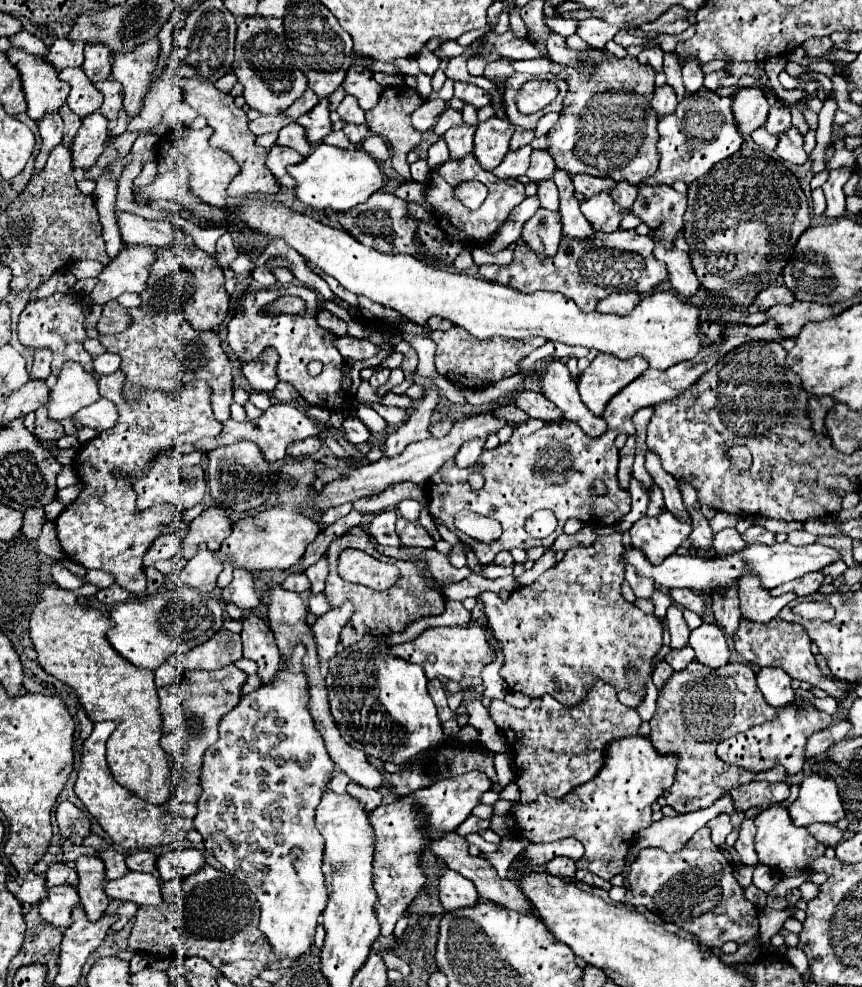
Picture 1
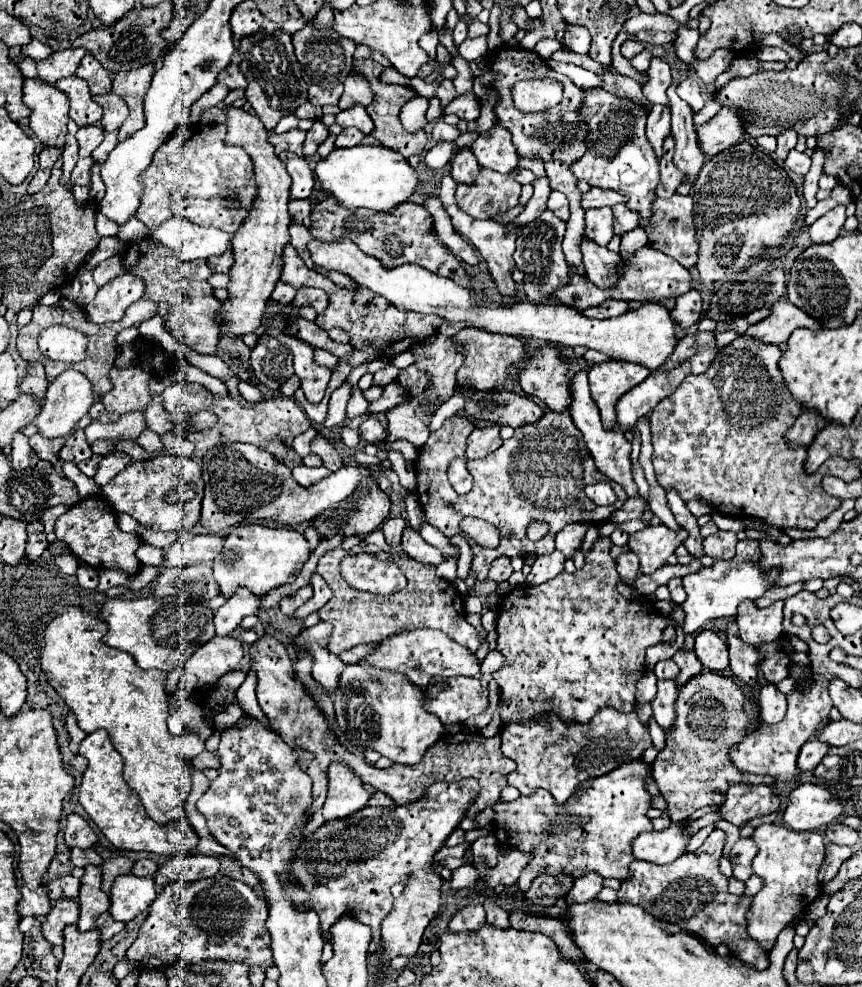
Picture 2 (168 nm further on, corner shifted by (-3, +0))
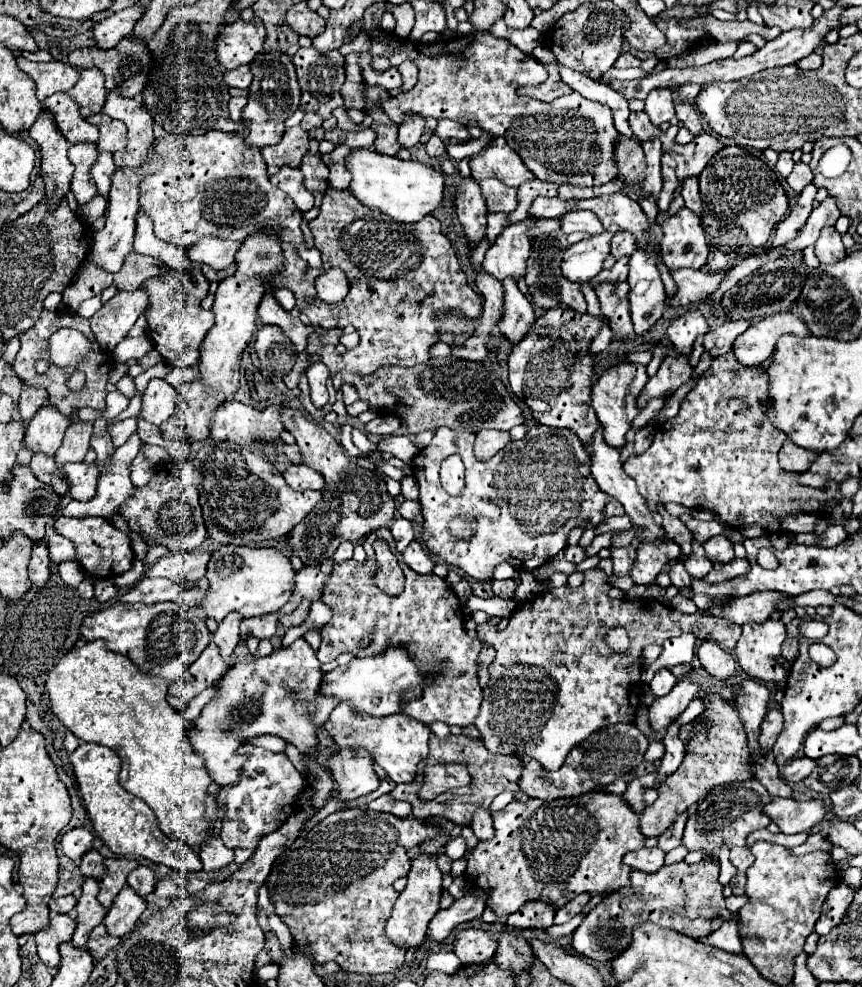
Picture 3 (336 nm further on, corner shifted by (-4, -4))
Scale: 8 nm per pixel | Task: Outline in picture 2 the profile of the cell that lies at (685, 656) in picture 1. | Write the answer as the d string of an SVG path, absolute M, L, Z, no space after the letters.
M664 660L654 666L654 674L658 680L676 680L678 678L678 666L674 660Z

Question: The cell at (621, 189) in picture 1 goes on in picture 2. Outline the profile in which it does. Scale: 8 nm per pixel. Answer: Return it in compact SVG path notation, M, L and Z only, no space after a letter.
M618 204L614 210L614 234L622 236L638 226L638 214L630 212L624 204Z

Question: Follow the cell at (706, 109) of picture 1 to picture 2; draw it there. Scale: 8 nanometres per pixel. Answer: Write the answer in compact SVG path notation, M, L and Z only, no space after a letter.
M668 136L666 142L664 142L664 156L660 160L660 184L656 188L656 196L658 198L670 198L670 196L674 196L676 188L684 182L684 176L674 166L672 156L674 156L674 138Z

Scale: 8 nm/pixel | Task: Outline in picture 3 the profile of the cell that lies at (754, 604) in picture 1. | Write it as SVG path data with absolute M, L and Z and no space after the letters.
M769 618L763 624L745 624L735 646L741 668L761 682L785 682L789 672L773 664L773 658L781 654L785 638L785 624L781 620Z

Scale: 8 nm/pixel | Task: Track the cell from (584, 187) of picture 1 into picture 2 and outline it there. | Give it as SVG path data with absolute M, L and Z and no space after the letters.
M590 188L590 192L582 194L580 206L584 210L590 208L600 208L600 206L616 206L616 204L626 204L626 196L612 192L612 190L602 190L602 188Z

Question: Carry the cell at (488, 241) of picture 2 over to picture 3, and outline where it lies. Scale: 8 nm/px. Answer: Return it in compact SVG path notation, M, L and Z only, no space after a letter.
M513 278L501 280L503 284L503 316L497 322L499 332L503 332L509 340L519 342L535 322L535 312L531 302L525 294L517 288L517 282Z

